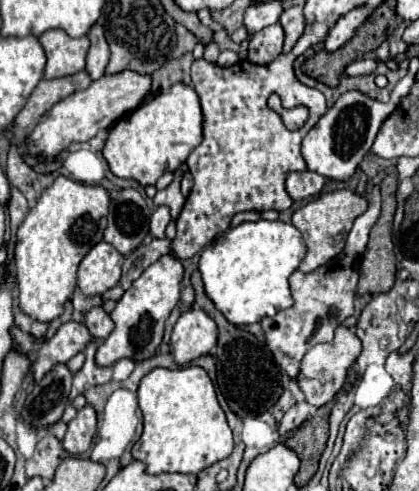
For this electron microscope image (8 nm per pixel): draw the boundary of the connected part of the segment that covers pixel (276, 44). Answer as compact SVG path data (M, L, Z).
M279 24L267 26L257 32L249 42L249 62L253 64L269 64L273 58L281 54L283 48L283 28Z

